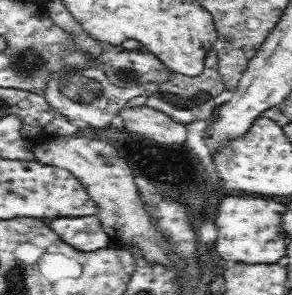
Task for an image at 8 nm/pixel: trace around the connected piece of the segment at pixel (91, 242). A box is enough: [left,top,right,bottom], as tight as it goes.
[50,215,109,252]

